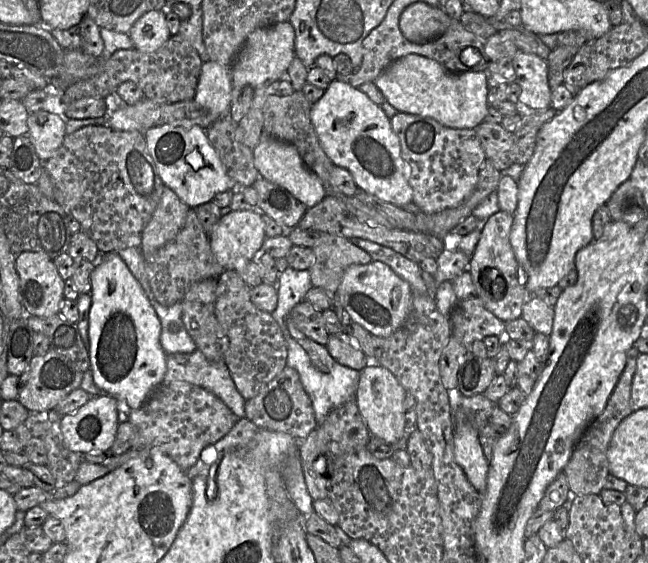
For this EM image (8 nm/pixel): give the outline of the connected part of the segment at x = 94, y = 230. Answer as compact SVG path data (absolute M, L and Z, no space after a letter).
M105 125L82 127L66 134L54 156L43 163L53 185L53 200L66 214L73 215L81 230L97 245L102 253L118 252L126 248L141 250L142 234L151 220L164 190L164 183L150 156L143 133L116 131Z

